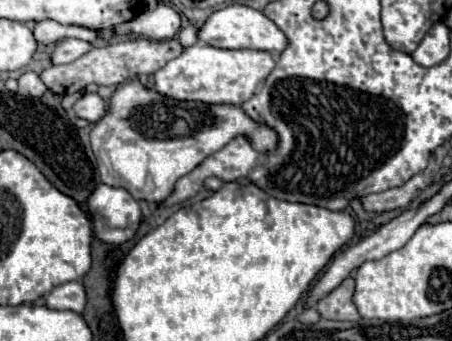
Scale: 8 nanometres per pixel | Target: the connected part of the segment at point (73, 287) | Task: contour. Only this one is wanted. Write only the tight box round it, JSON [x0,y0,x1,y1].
[45,281,85,313]

